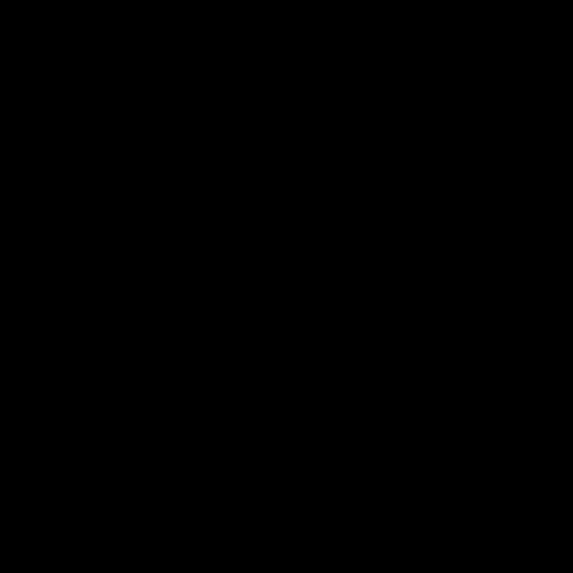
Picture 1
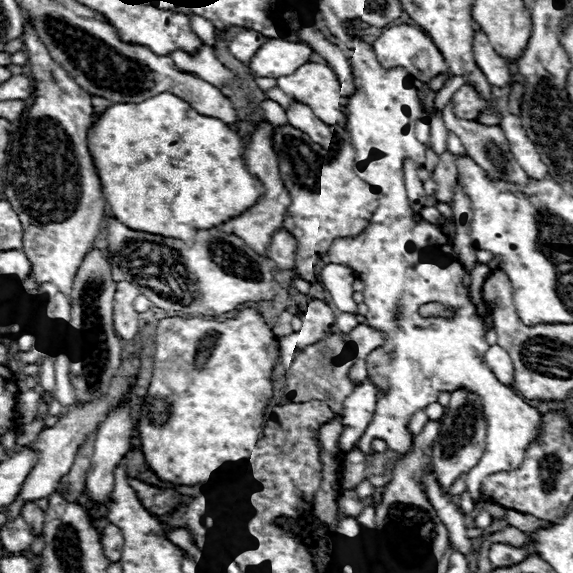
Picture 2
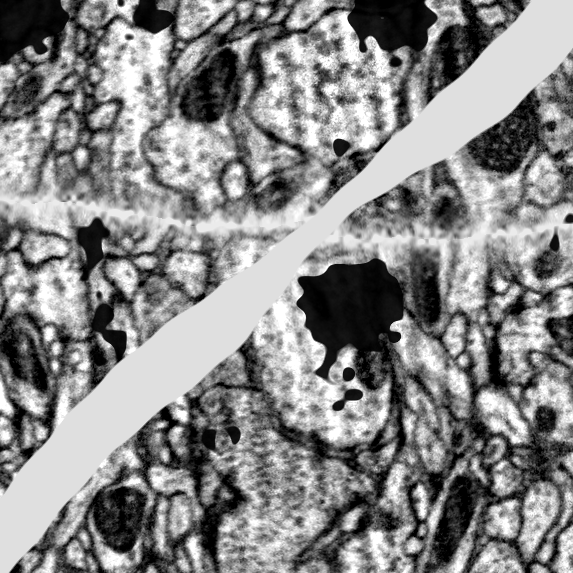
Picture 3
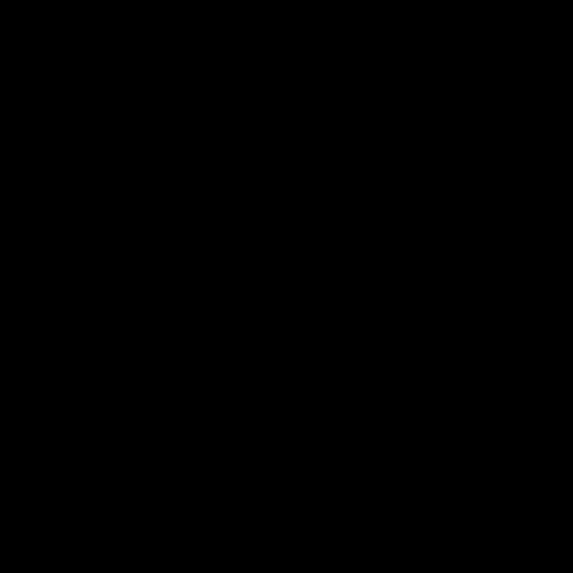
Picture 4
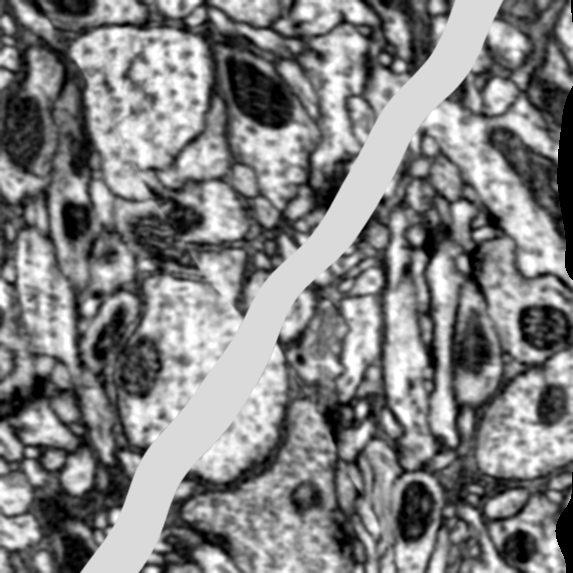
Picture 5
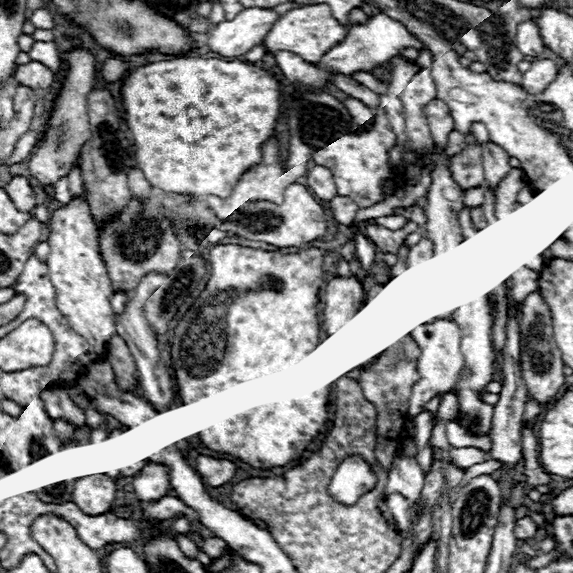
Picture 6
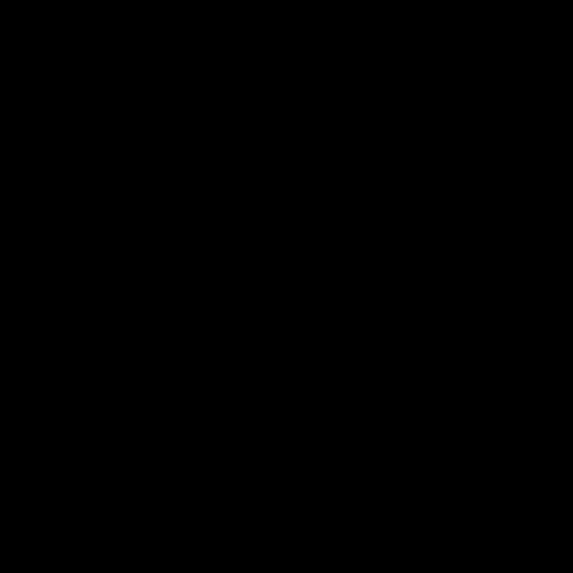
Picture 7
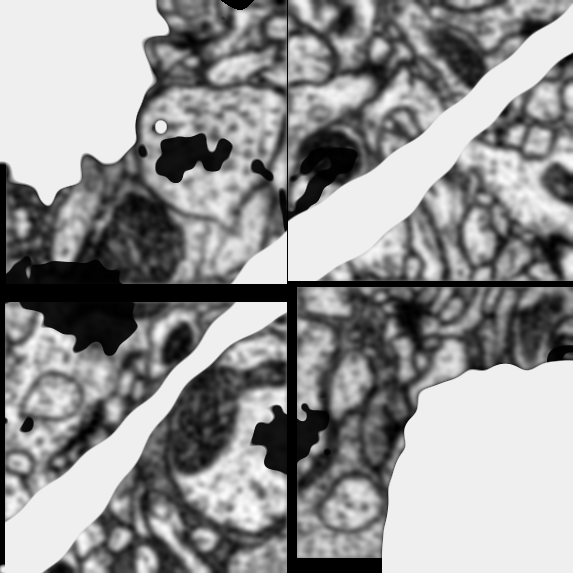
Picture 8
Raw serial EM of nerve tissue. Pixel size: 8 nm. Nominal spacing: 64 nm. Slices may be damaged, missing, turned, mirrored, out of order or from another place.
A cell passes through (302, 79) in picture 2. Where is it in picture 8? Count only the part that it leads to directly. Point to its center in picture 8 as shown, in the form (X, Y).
(307, 59)

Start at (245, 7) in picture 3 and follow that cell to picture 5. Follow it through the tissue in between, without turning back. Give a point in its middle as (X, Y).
(219, 19)

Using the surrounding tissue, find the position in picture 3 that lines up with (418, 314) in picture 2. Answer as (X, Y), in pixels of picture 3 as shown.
(69, 250)

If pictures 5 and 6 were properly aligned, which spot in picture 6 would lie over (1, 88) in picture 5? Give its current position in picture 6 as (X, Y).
(34, 82)

